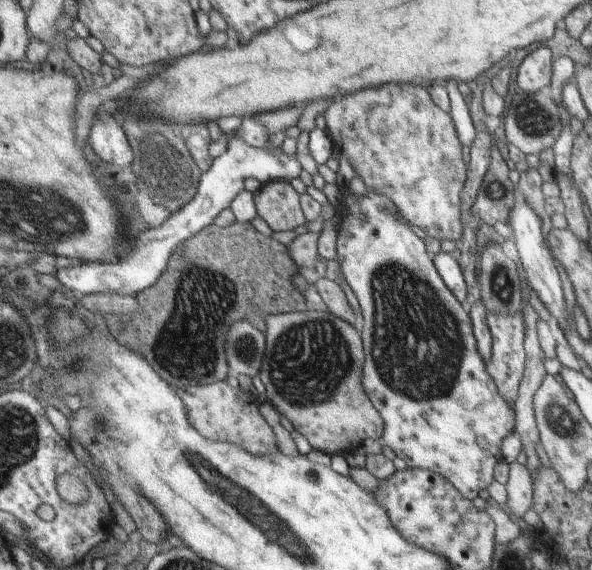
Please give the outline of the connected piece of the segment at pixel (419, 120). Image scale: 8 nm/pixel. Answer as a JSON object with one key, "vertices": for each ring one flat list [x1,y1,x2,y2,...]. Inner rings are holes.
{"vertices":[[384,85,384,89,366,89,364,93,352,93,352,97,332,101,323,117,326,133,335,152,339,151,346,157,350,167,355,170,355,175,362,180,368,191,386,196,395,203,397,213,407,223,420,227,427,236,438,241,458,242,463,228,460,227,458,193,466,179,466,167,460,159,460,143,454,133,452,119,432,103,425,88]]}

